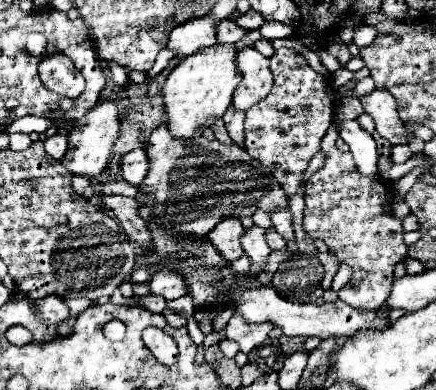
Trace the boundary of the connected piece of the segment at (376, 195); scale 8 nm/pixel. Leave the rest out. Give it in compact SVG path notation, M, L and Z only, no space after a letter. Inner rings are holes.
M334 122L322 140L322 150L328 154L324 168L312 174L306 184L304 230L310 238L324 240L338 262L352 268L352 278L338 292L338 298L354 308L378 310L390 296L394 266L406 258L408 246L402 240L402 220L392 216L392 206L380 176L368 178L358 174L352 154L336 148L332 138L338 138L338 126L340 124ZM392 248L394 252L388 252Z

